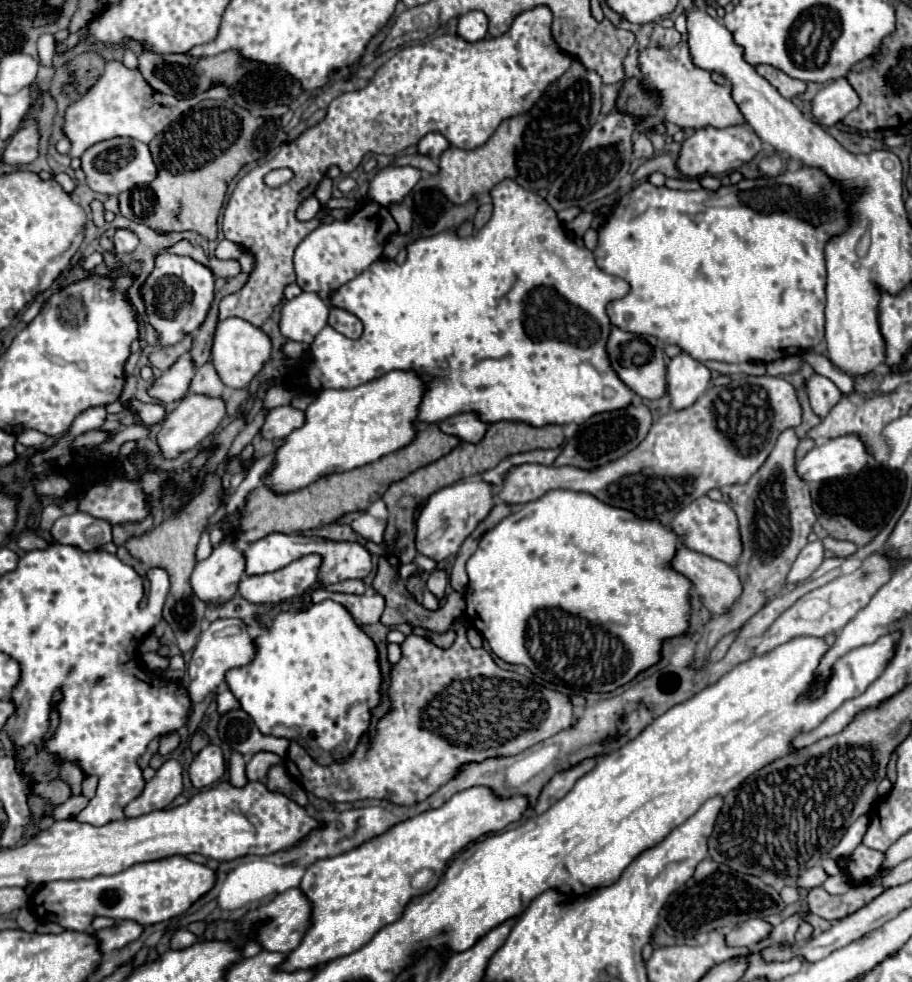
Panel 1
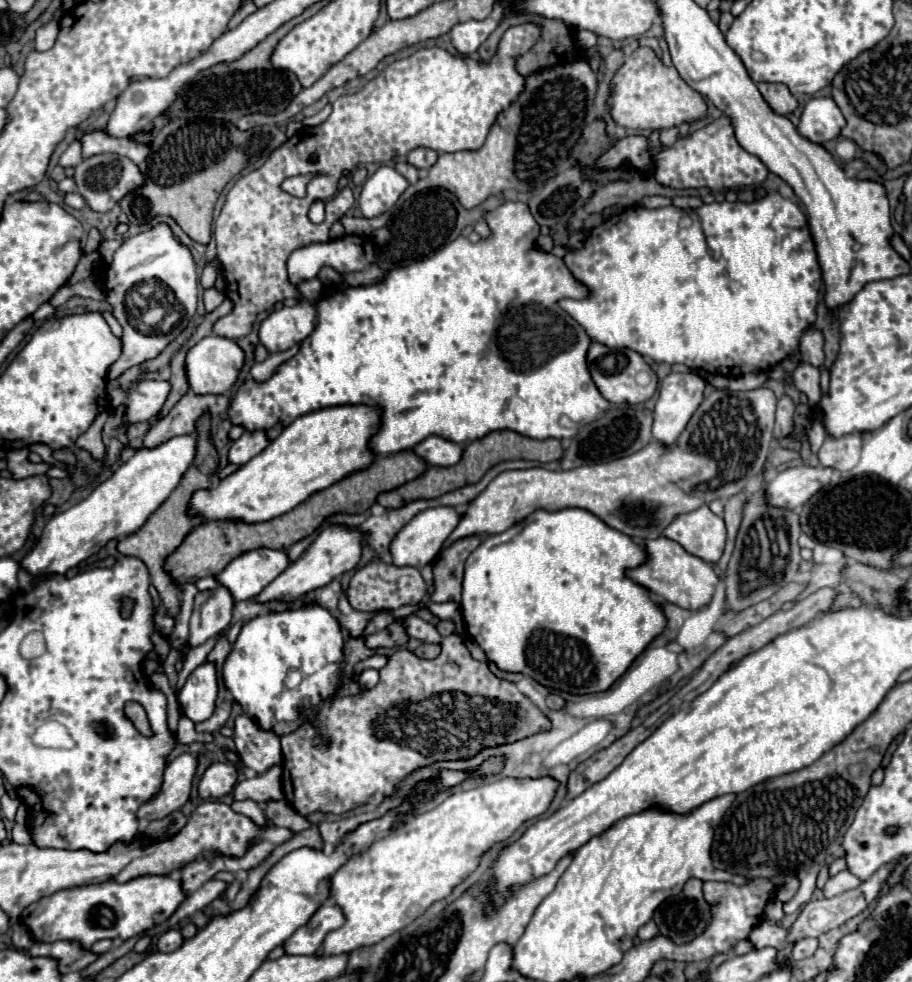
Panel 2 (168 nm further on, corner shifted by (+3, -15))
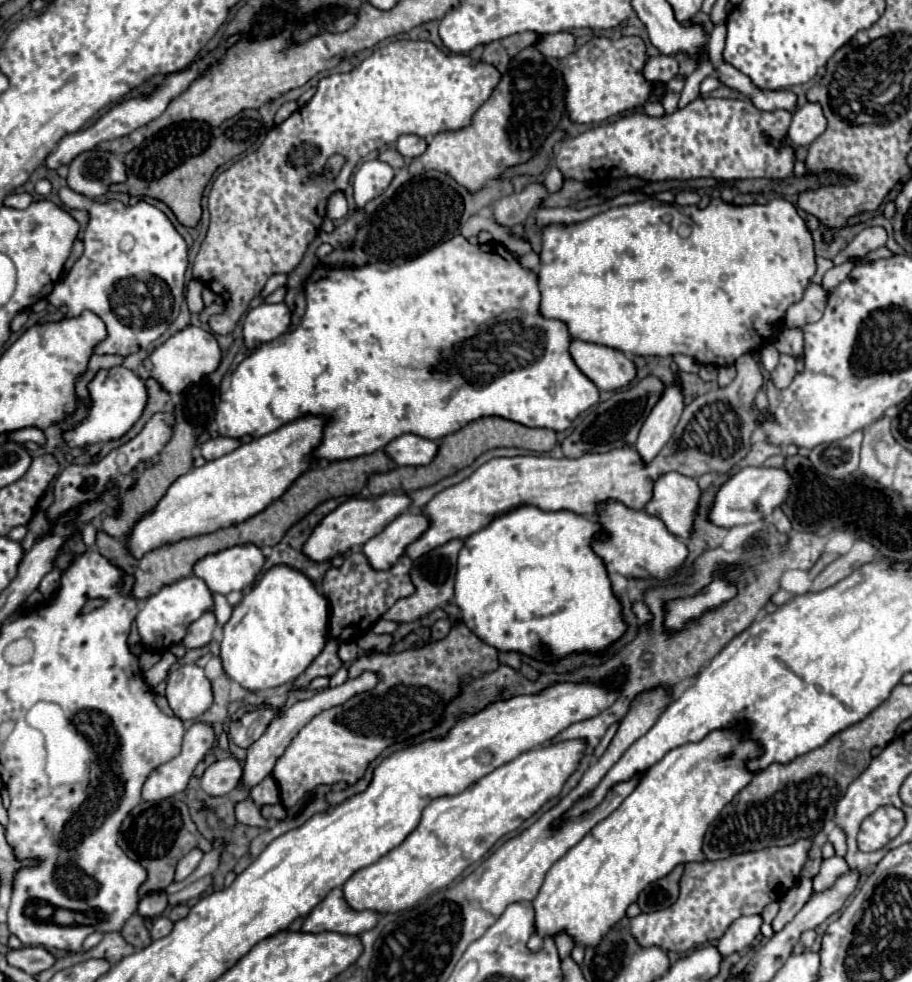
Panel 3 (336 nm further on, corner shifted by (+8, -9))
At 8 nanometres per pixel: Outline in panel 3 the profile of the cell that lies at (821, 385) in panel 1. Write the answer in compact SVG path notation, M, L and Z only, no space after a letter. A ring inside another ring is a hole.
M783 328L775 338L775 348L791 356L803 354L803 332L801 328Z

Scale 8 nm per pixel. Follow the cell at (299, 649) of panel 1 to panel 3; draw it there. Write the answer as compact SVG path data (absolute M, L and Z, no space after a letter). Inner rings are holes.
M273 566L261 576L257 584L253 584L253 588L243 596L243 600L233 606L233 614L223 626L223 670L229 678L253 692L289 684L313 662L313 658L317 658L317 654L321 654L327 640L327 622L329 602L317 592L315 584L305 574L299 574L299 570L291 570L291 566Z

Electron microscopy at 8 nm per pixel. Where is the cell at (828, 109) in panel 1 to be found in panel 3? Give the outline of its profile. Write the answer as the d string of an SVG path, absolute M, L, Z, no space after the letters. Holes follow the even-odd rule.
M807 102L797 108L789 126L789 138L795 146L809 146L817 136L821 136L827 128L827 120L819 108L819 104Z

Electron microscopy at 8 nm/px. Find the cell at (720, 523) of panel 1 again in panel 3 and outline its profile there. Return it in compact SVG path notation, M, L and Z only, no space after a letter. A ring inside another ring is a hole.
M667 472L655 480L653 498L647 502L645 512L657 516L671 534L689 540L697 502L697 482L679 472Z

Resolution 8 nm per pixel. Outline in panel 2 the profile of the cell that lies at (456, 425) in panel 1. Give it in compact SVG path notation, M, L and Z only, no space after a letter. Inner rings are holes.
M428 436L424 442L420 442L414 448L414 452L418 456L422 456L428 464L452 466L452 464L458 464L462 460L464 446L460 446L452 440L444 440L442 436Z

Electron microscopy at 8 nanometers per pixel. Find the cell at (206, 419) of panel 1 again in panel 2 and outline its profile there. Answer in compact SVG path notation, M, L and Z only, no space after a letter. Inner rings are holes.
M192 434L174 436L156 448L140 448L108 480L98 484L92 494L70 510L54 516L38 546L22 560L22 566L38 580L46 572L68 572L82 560L100 552L110 540L136 532L144 520L170 496L196 456L196 438Z

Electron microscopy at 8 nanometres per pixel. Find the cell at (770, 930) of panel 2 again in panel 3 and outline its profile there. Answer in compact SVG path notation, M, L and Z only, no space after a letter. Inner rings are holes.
M801 878L797 884L781 898L781 910L777 918L773 920L773 930L779 932L787 922L793 920L793 916L805 906L805 902L813 894L813 878Z

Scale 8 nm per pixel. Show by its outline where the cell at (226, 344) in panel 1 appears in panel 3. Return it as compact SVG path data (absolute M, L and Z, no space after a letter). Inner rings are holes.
M187 326L179 332L175 332L173 336L169 336L161 346L157 346L139 364L137 374L143 380L155 378L159 382L159 386L163 386L163 390L167 390L167 394L177 394L177 392L185 390L189 384L199 382L201 376L215 372L219 362L221 362L221 348L219 348L215 336L211 332L205 332L203 328Z

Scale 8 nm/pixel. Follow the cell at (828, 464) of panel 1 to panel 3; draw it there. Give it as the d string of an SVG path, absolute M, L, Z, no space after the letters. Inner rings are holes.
M741 468L737 470L727 482L723 482L715 494L715 500L709 508L709 522L713 522L715 526L721 526L721 528L733 528L733 526L739 526L739 524L749 524L749 522L759 522L761 518L769 518L773 508L781 506L789 494L789 484L791 484L791 478L789 474L783 470L783 468Z

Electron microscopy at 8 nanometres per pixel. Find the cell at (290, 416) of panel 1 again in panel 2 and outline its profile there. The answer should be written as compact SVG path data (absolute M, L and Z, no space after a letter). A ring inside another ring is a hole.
M256 430L256 432L244 432L230 448L228 452L228 460L232 464L246 464L248 460L252 460L252 456L258 456L266 446L270 444L268 436L264 430Z

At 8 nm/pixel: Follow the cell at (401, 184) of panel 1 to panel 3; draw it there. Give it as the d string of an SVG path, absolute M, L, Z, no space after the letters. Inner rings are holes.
M369 160L363 162L361 168L353 176L353 188L355 188L355 202L359 208L363 208L369 200L383 194L385 188L391 184L395 176L395 170L387 166L381 160Z

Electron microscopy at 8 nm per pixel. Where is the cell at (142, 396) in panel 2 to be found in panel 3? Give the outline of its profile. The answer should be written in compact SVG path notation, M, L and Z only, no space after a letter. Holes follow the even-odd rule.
M125 366L97 370L95 378L89 382L87 388L89 388L89 398L91 398L91 408L87 410L87 416L79 422L79 426L63 432L63 440L71 448L89 446L95 442L109 442L109 440L117 440L125 436L131 430L131 426L139 420L149 398L145 382L133 370Z

